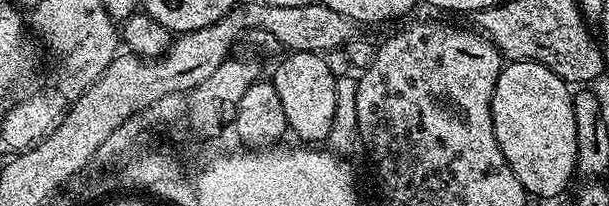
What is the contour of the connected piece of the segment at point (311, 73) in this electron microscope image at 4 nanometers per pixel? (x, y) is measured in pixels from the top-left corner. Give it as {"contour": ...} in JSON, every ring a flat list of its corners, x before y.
{"contour":[[291,51,287,59,274,71,272,82,280,93,280,105,284,105,286,126,299,135,306,145,318,145,326,141,336,116,337,78,328,69,325,58,316,51]]}

